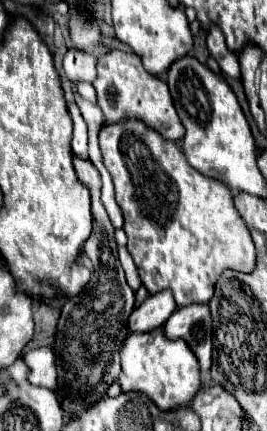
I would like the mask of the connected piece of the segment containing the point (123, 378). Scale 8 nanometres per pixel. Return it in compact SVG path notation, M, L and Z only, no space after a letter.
M160 328L146 334L130 334L126 338L126 344L122 344L120 358L122 372L118 376L118 384L122 392L144 392L164 412L172 412L180 406L190 406L190 400L202 386L200 368L194 352L184 344L184 340L170 342Z

